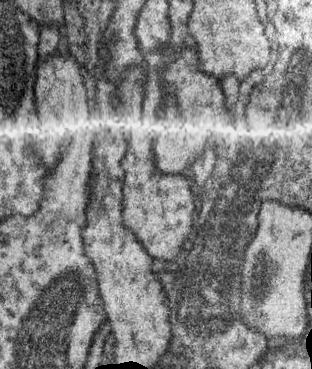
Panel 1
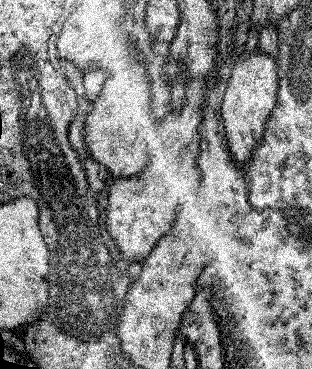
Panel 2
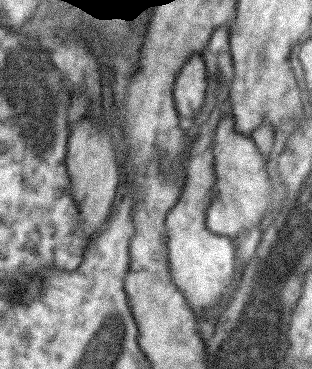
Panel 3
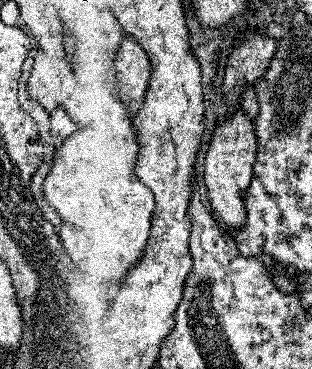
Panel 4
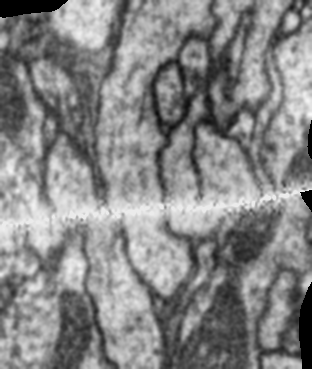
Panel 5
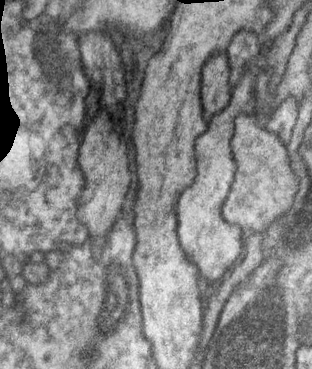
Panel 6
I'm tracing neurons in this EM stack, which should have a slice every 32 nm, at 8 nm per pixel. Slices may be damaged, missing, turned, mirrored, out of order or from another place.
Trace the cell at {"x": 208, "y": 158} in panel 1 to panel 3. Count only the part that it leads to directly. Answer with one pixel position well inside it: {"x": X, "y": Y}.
{"x": 247, "y": 242}

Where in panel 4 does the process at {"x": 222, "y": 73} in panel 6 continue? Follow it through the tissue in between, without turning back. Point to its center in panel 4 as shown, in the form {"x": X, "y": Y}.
{"x": 133, "y": 65}

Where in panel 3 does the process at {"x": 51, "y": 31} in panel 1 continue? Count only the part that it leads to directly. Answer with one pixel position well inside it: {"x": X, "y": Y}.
{"x": 77, "y": 109}

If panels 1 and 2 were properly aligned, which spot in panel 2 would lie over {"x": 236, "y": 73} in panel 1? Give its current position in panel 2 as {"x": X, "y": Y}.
{"x": 89, "y": 74}

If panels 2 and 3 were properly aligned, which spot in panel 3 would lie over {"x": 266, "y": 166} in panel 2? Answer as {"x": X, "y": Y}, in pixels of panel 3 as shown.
{"x": 69, "y": 227}

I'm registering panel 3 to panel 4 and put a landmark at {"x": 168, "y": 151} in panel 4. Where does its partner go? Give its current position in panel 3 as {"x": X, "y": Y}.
{"x": 152, "y": 169}

